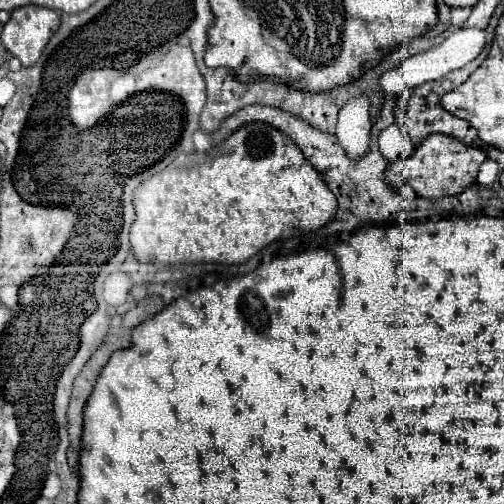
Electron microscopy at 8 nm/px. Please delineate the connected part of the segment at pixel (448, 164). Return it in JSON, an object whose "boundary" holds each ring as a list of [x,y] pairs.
{"boundary":[[[430,136],[418,146],[408,160],[402,162],[400,170],[400,180],[408,182],[410,188],[420,196],[420,198],[444,198],[444,196],[458,196],[462,194],[468,186],[476,184],[476,176],[480,172],[480,164],[486,160],[486,152],[478,148],[470,148],[456,138],[446,138],[446,136]]]}

